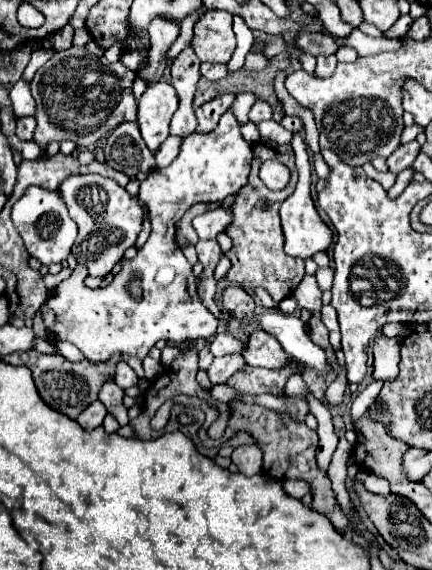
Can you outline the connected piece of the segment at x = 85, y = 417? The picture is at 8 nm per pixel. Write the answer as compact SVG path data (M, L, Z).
M95 401L95 403L91 403L91 407L87 407L87 411L83 411L83 415L79 415L77 423L85 431L93 431L93 429L97 429L103 423L105 415L107 415L107 409L103 407L103 403Z

